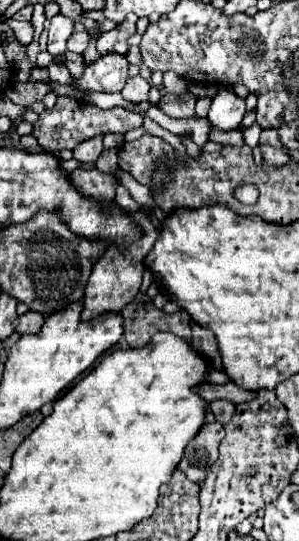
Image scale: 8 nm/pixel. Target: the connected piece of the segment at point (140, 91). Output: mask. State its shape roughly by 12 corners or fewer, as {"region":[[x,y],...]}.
{"region":[[128,77],[122,95],[132,103],[148,101],[150,83]]}

